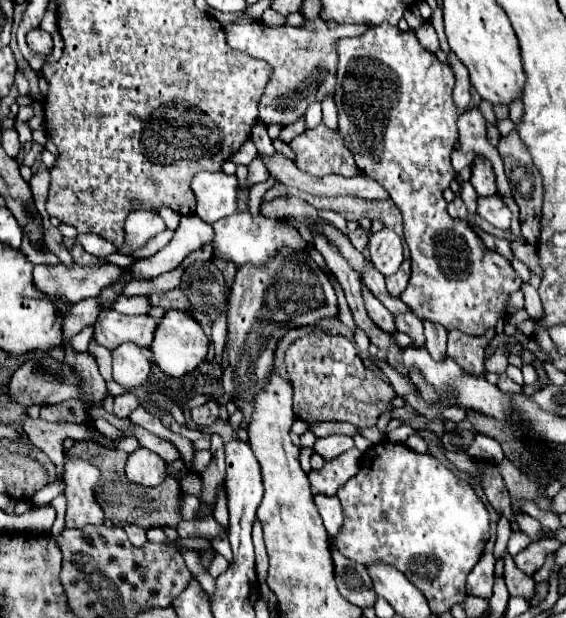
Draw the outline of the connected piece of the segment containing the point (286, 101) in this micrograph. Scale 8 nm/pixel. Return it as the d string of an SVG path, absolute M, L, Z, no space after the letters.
M310 20L306 26L300 28L288 24L270 28L264 22L254 22L246 26L228 24L224 30L230 48L246 52L254 58L262 58L274 68L270 84L266 86L260 100L258 120L264 124L288 126L306 112L308 104L312 104L314 100L322 100L326 94L334 94L338 64L334 42L344 36L360 36L362 32L366 32L366 28L368 24L336 24L332 20Z

